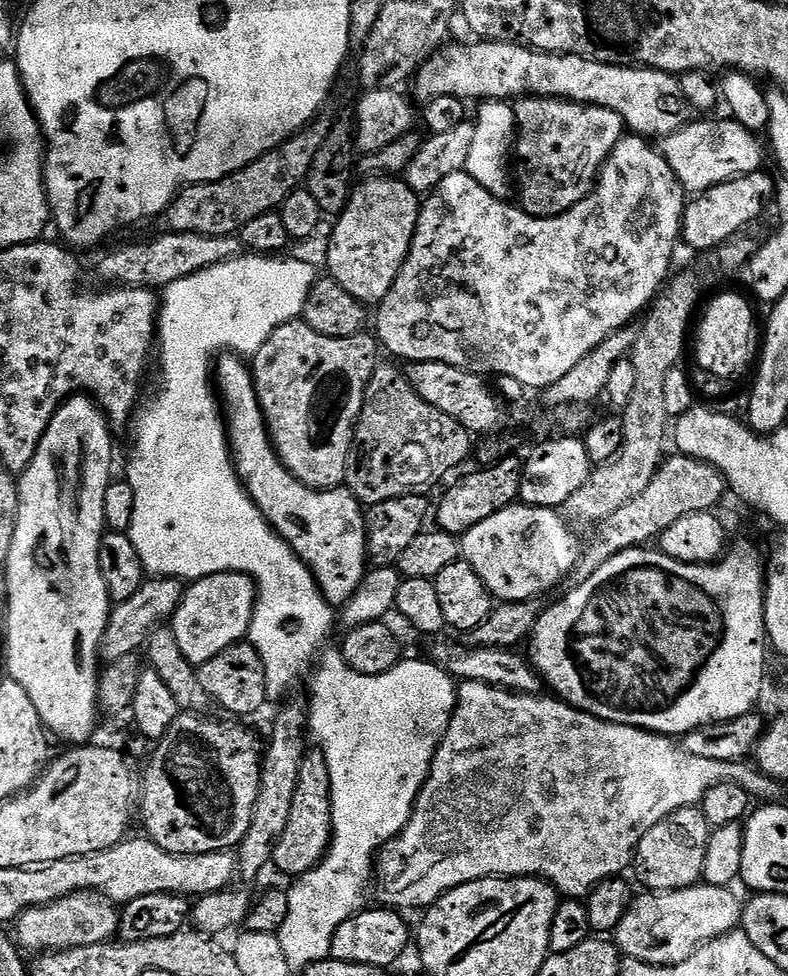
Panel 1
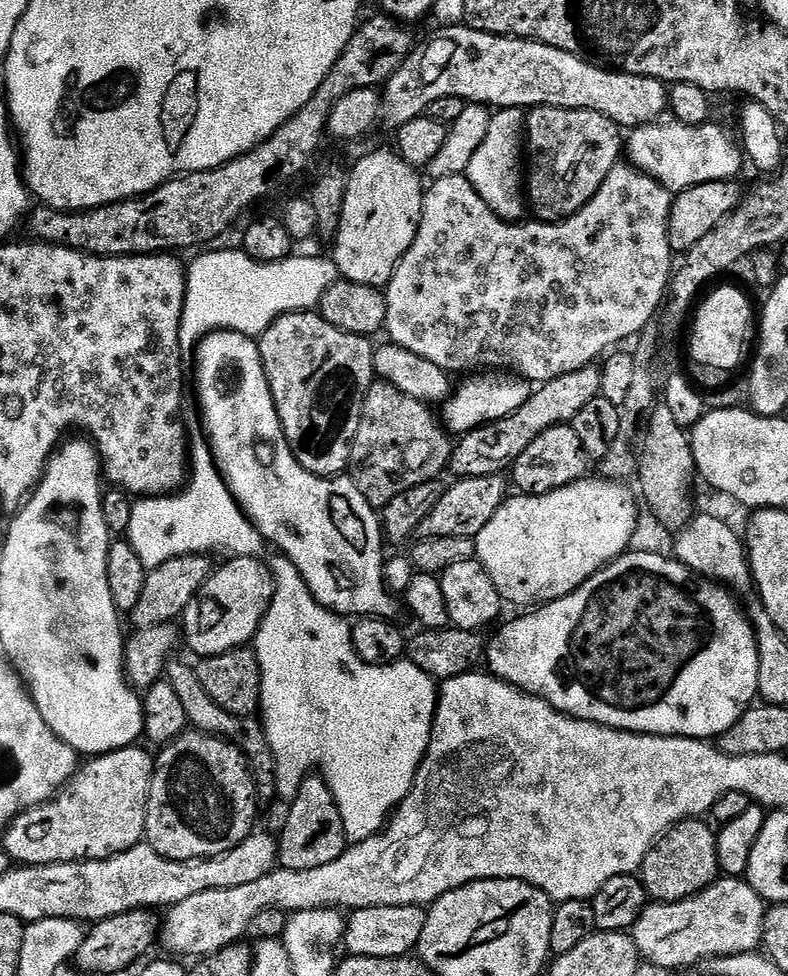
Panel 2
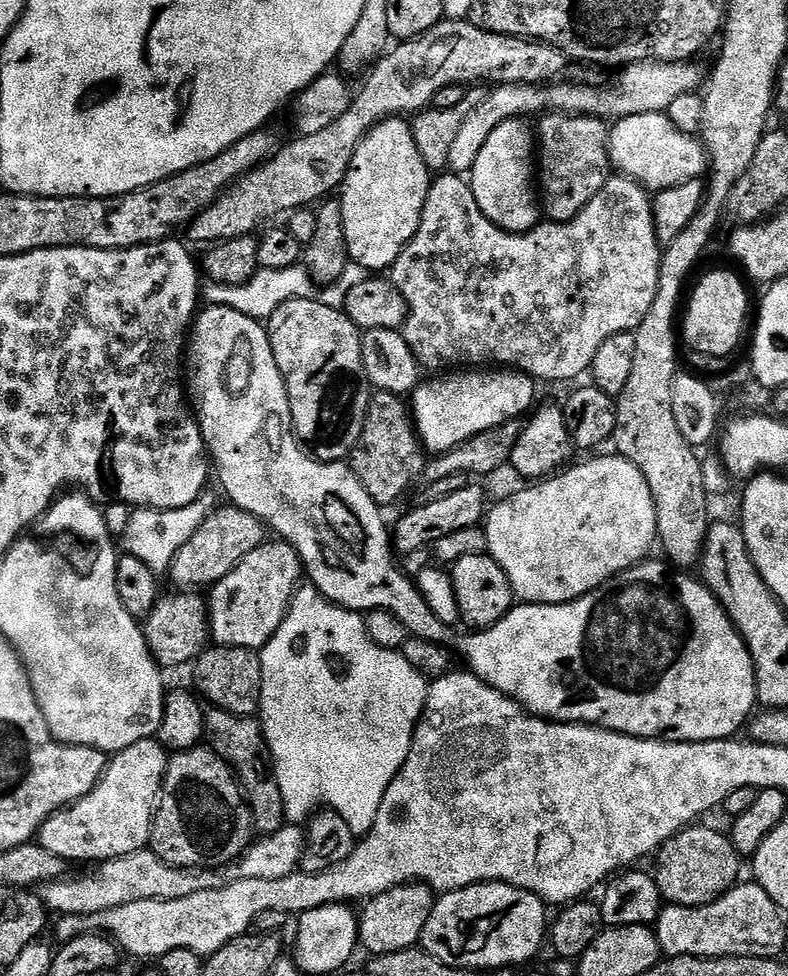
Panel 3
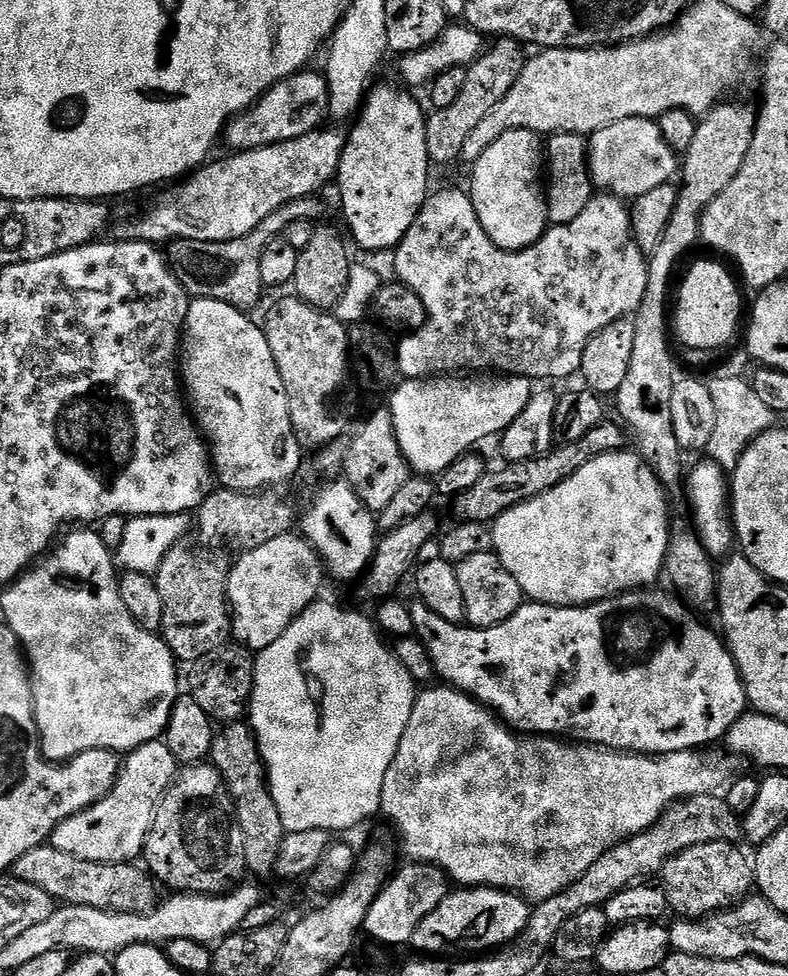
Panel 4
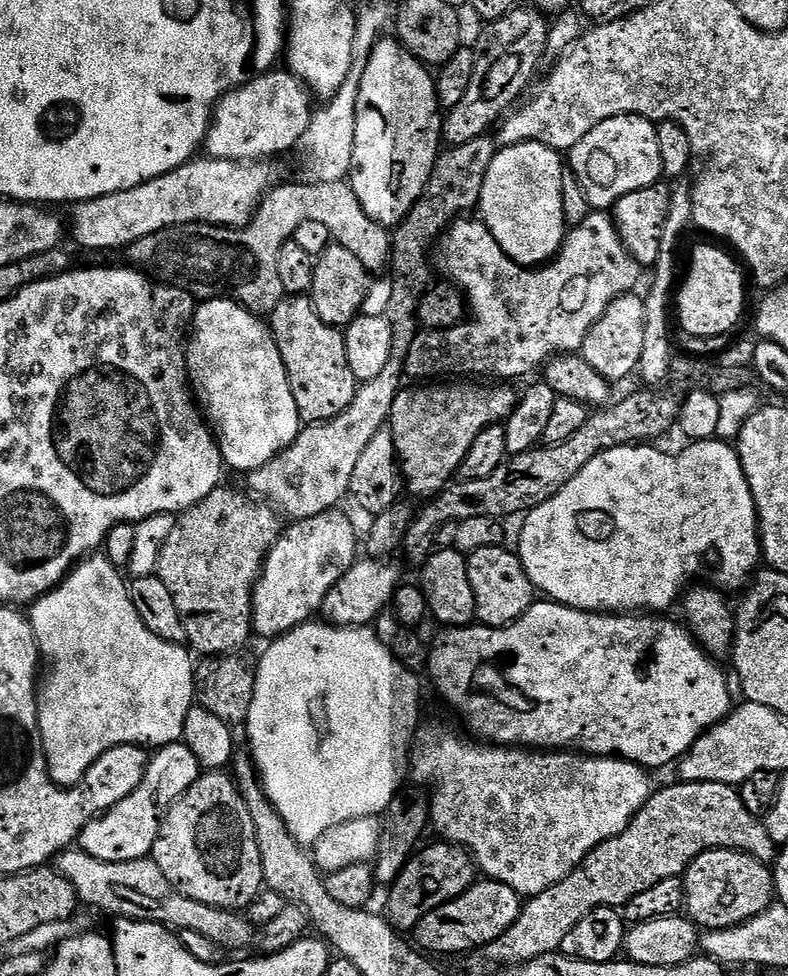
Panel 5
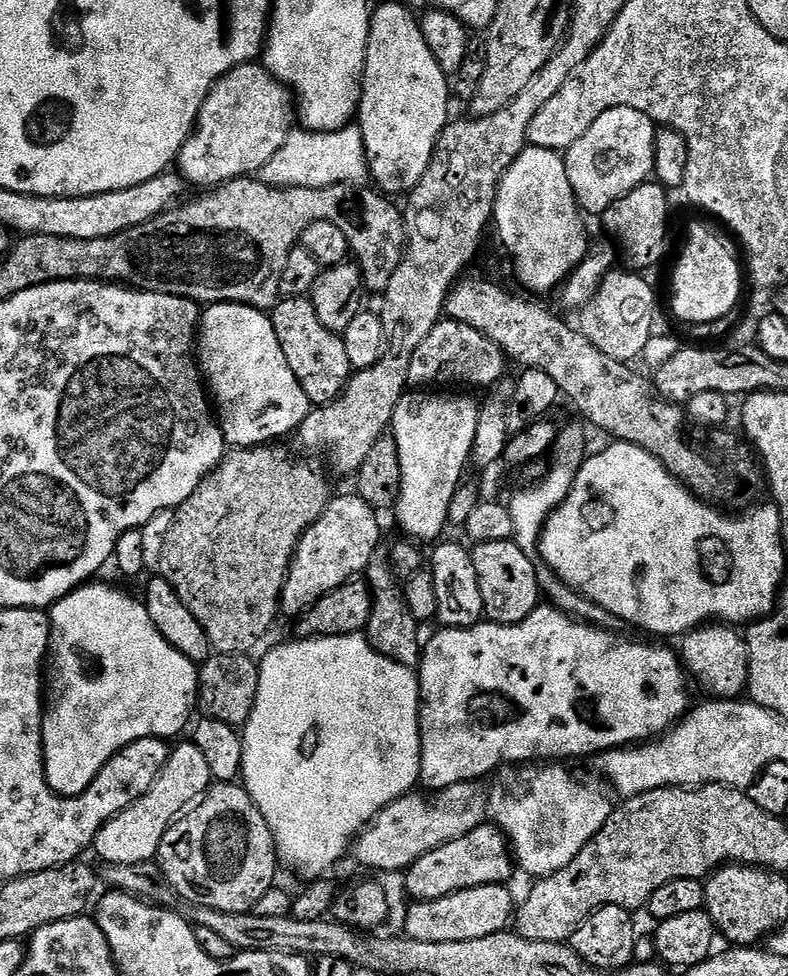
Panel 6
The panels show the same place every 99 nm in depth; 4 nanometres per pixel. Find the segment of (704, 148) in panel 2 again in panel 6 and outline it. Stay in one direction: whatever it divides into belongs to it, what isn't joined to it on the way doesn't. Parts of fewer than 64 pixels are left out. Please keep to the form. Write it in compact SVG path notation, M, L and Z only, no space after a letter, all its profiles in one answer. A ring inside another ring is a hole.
M633 108L606 110L606 114L599 116L594 126L563 153L565 178L577 205L583 211L585 208L603 214L618 198L630 194L639 184L649 183L657 131L650 117Z

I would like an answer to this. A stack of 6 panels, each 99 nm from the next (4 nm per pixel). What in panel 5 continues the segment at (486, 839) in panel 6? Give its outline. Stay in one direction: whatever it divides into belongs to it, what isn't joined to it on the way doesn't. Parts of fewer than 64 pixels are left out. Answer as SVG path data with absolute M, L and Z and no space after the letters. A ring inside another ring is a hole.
M435 842L429 848L421 847L409 860L402 874L390 886L386 919L397 930L415 929L416 923L430 910L458 898L478 880L478 869L472 853L458 844Z

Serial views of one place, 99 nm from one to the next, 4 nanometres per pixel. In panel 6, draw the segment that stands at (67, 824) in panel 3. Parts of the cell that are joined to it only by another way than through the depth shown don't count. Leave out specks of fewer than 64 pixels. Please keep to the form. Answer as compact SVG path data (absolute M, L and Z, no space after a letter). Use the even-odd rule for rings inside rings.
M185 742L173 747L154 786L100 827L94 841L94 852L105 860L105 865L121 868L135 868L155 861L168 827L189 811L213 783L210 766L196 744Z

